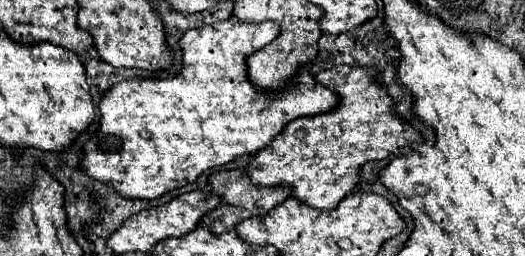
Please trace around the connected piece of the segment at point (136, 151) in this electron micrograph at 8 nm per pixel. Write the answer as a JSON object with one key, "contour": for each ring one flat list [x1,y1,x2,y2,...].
{"contour":[[235,18,187,30,187,34,179,40,183,52,183,68,179,74,171,78,129,78,111,86,103,94,99,102,99,128,83,144,81,168,85,174,103,184,111,184,119,190,119,194,123,194,123,198,153,200,169,190,185,186,187,180,195,182,197,176,209,168,227,164,241,154,255,154,263,150,291,120,331,110,337,104,337,96,319,86,307,70,293,80,293,88,287,92,261,94,249,84,245,56,269,44,277,34,279,26,275,22,243,24]]}

